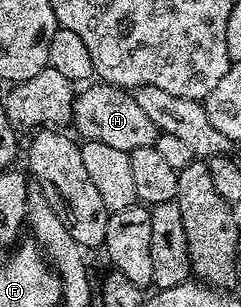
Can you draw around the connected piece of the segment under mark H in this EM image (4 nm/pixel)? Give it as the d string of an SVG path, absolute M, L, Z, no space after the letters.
M88 84L83 88L84 91L81 89L75 95L71 120L71 125L76 126L75 133L81 139L126 151L156 145L158 131L154 120L150 120L150 116L142 112L135 93L129 92L122 86L107 84Z

